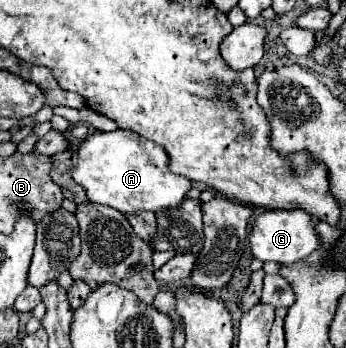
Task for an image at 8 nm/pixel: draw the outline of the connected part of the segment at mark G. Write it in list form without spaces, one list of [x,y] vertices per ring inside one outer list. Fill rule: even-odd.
[[[300,208],[292,210],[266,210],[260,214],[252,226],[250,232],[250,250],[254,258],[266,262],[278,262],[278,264],[292,264],[304,260],[310,252],[314,252],[320,244],[320,238],[314,230],[314,216]]]

